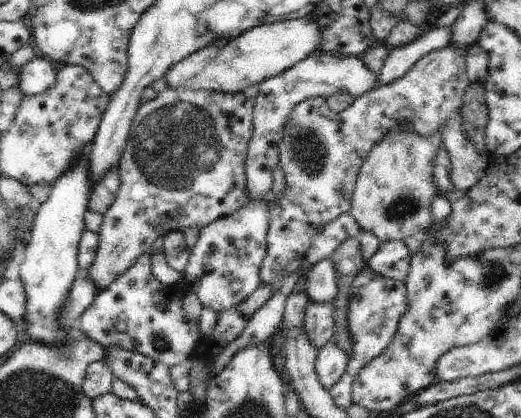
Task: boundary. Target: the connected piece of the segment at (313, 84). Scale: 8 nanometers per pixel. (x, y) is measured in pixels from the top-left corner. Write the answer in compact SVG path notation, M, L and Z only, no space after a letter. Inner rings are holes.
M321 51L312 53L308 58L296 63L286 72L263 80L259 84L259 92L254 99L253 133L245 158L247 180L245 189L248 202L264 201L269 198L271 188L274 186L274 168L279 164L277 144L281 142L287 118L297 104L308 97L322 97L326 100L334 93L350 93L358 98L380 86L377 74L364 64L361 57L340 57Z

